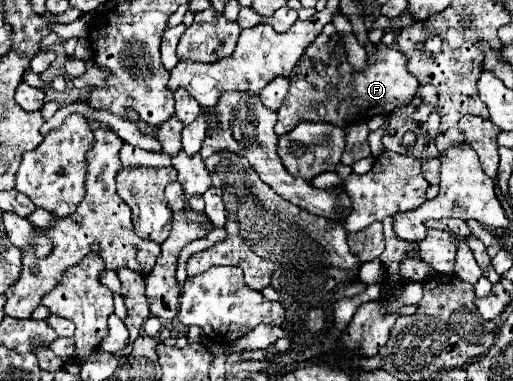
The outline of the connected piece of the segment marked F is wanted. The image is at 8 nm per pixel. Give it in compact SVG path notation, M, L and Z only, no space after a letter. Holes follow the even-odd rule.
M327 25L321 35L305 49L303 57L295 65L289 81L291 89L283 99L283 105L277 111L275 133L283 135L291 131L301 121L325 121L338 127L345 127L355 121L365 121L373 115L389 115L401 105L411 103L419 81L407 71L409 57L397 49L377 47L377 53L369 57L369 65L361 73L353 73L351 67L339 67L339 59L333 57L333 47L339 43L339 33L333 25ZM335 85L337 93L329 93L329 87Z

